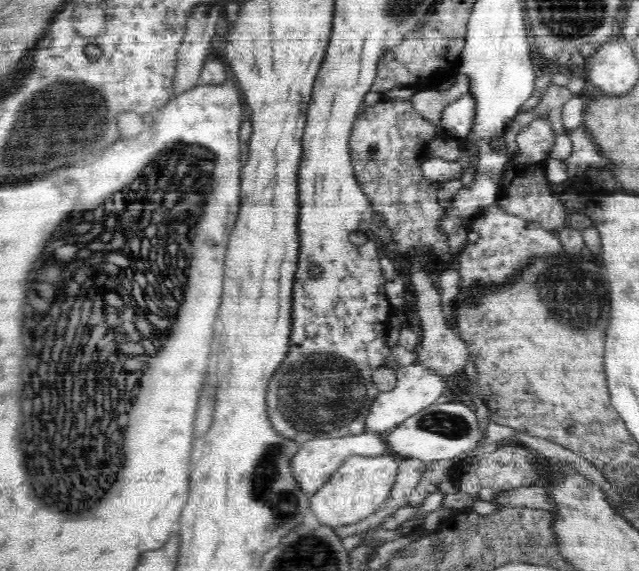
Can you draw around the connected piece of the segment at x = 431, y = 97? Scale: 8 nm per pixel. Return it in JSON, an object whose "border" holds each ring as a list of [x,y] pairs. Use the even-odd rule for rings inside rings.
{"border":[[[457,74],[457,82],[439,93],[436,89],[428,88],[427,90],[417,92],[412,99],[414,109],[433,126],[440,126],[441,113],[444,108],[451,102],[459,100],[463,95],[468,93],[469,79],[464,74]]]}

